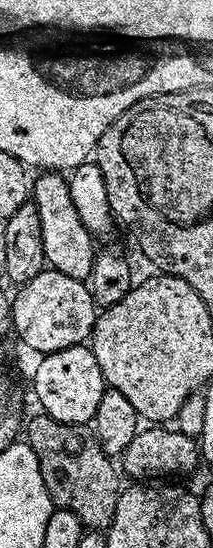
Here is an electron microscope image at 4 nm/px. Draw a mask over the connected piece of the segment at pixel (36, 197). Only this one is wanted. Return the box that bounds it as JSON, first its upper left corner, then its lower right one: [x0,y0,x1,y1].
[31,171,95,282]

